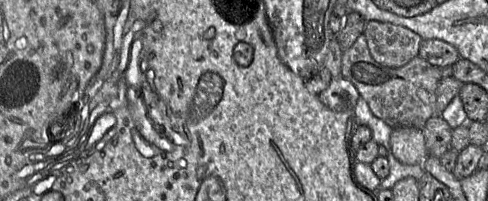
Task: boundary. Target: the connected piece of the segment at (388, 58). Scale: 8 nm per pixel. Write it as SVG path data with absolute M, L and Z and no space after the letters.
M368 21L363 34L372 58L382 66L400 68L419 55L421 37L402 26Z

